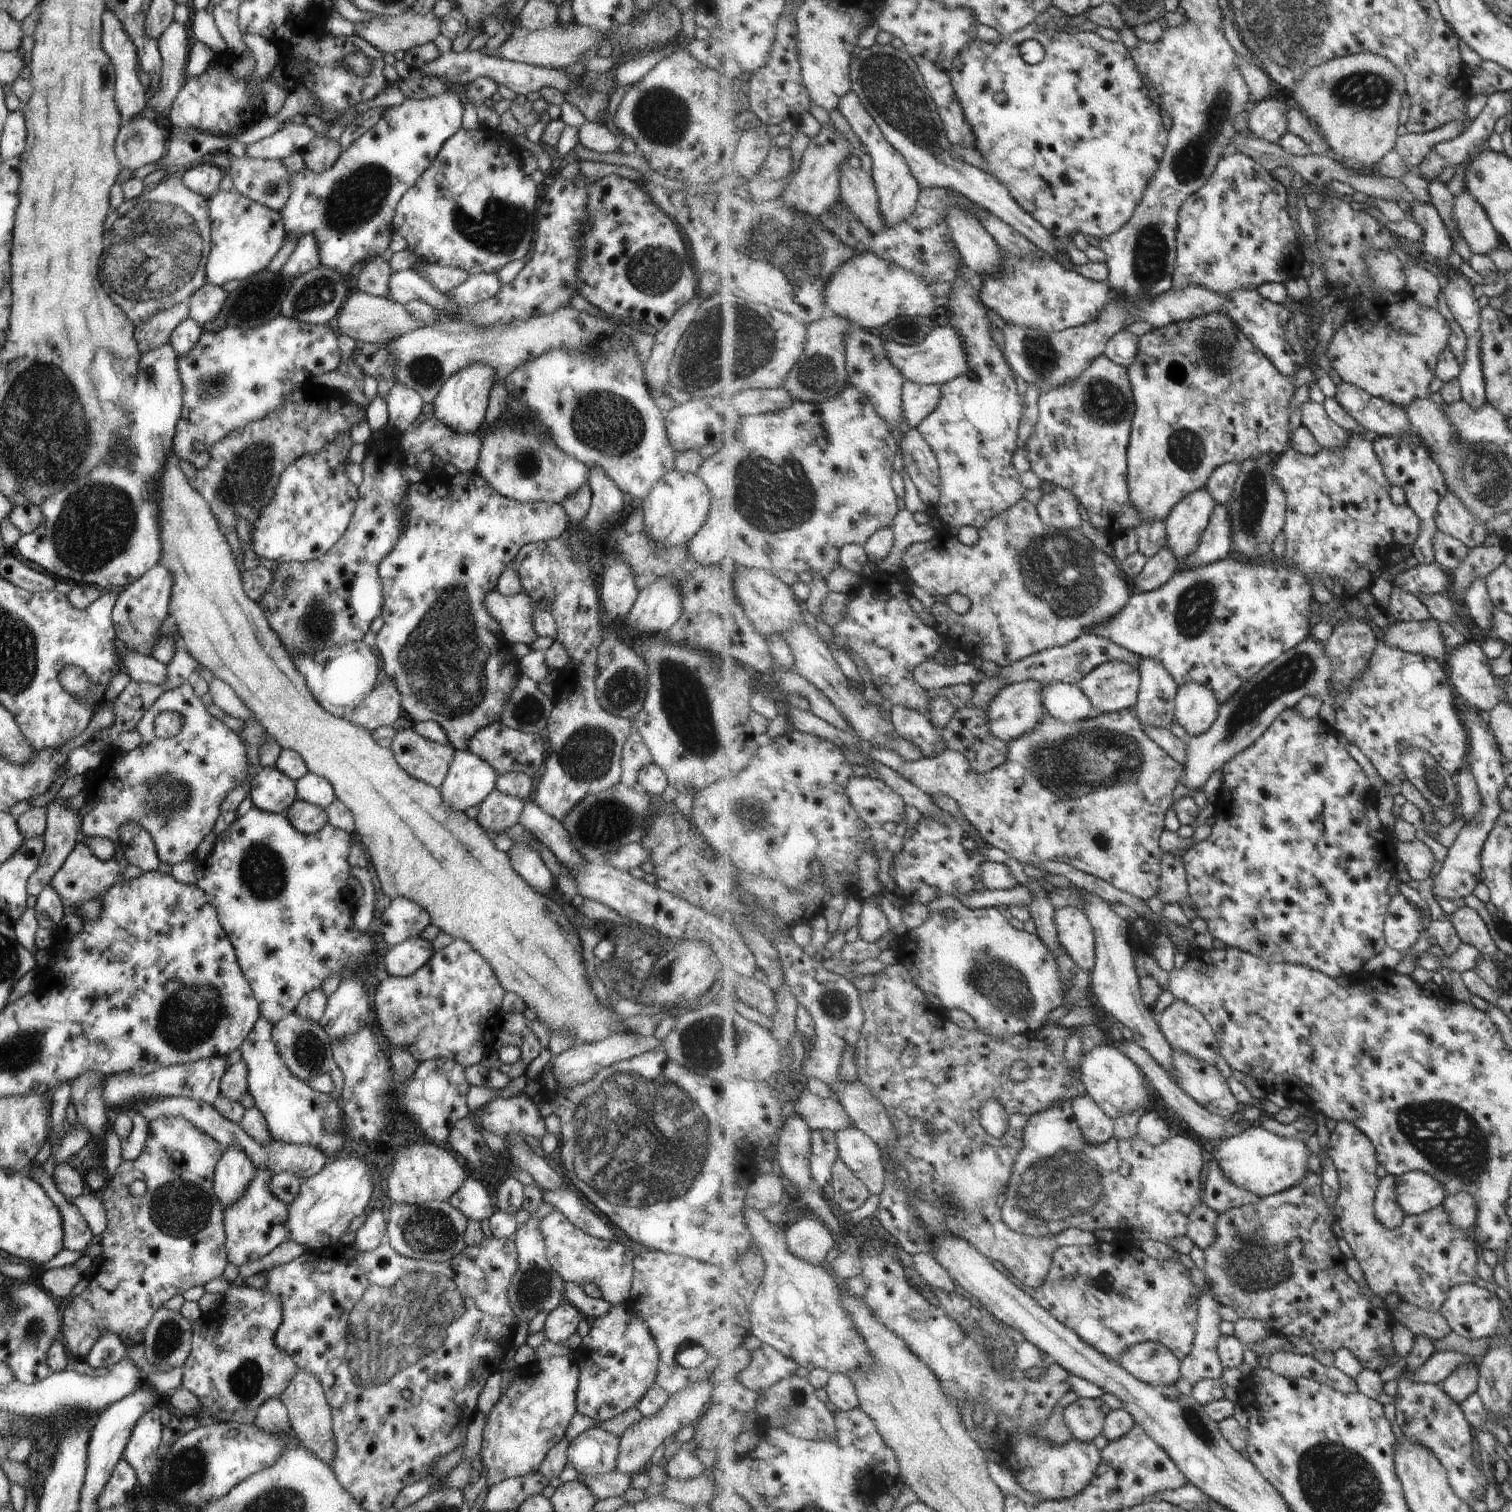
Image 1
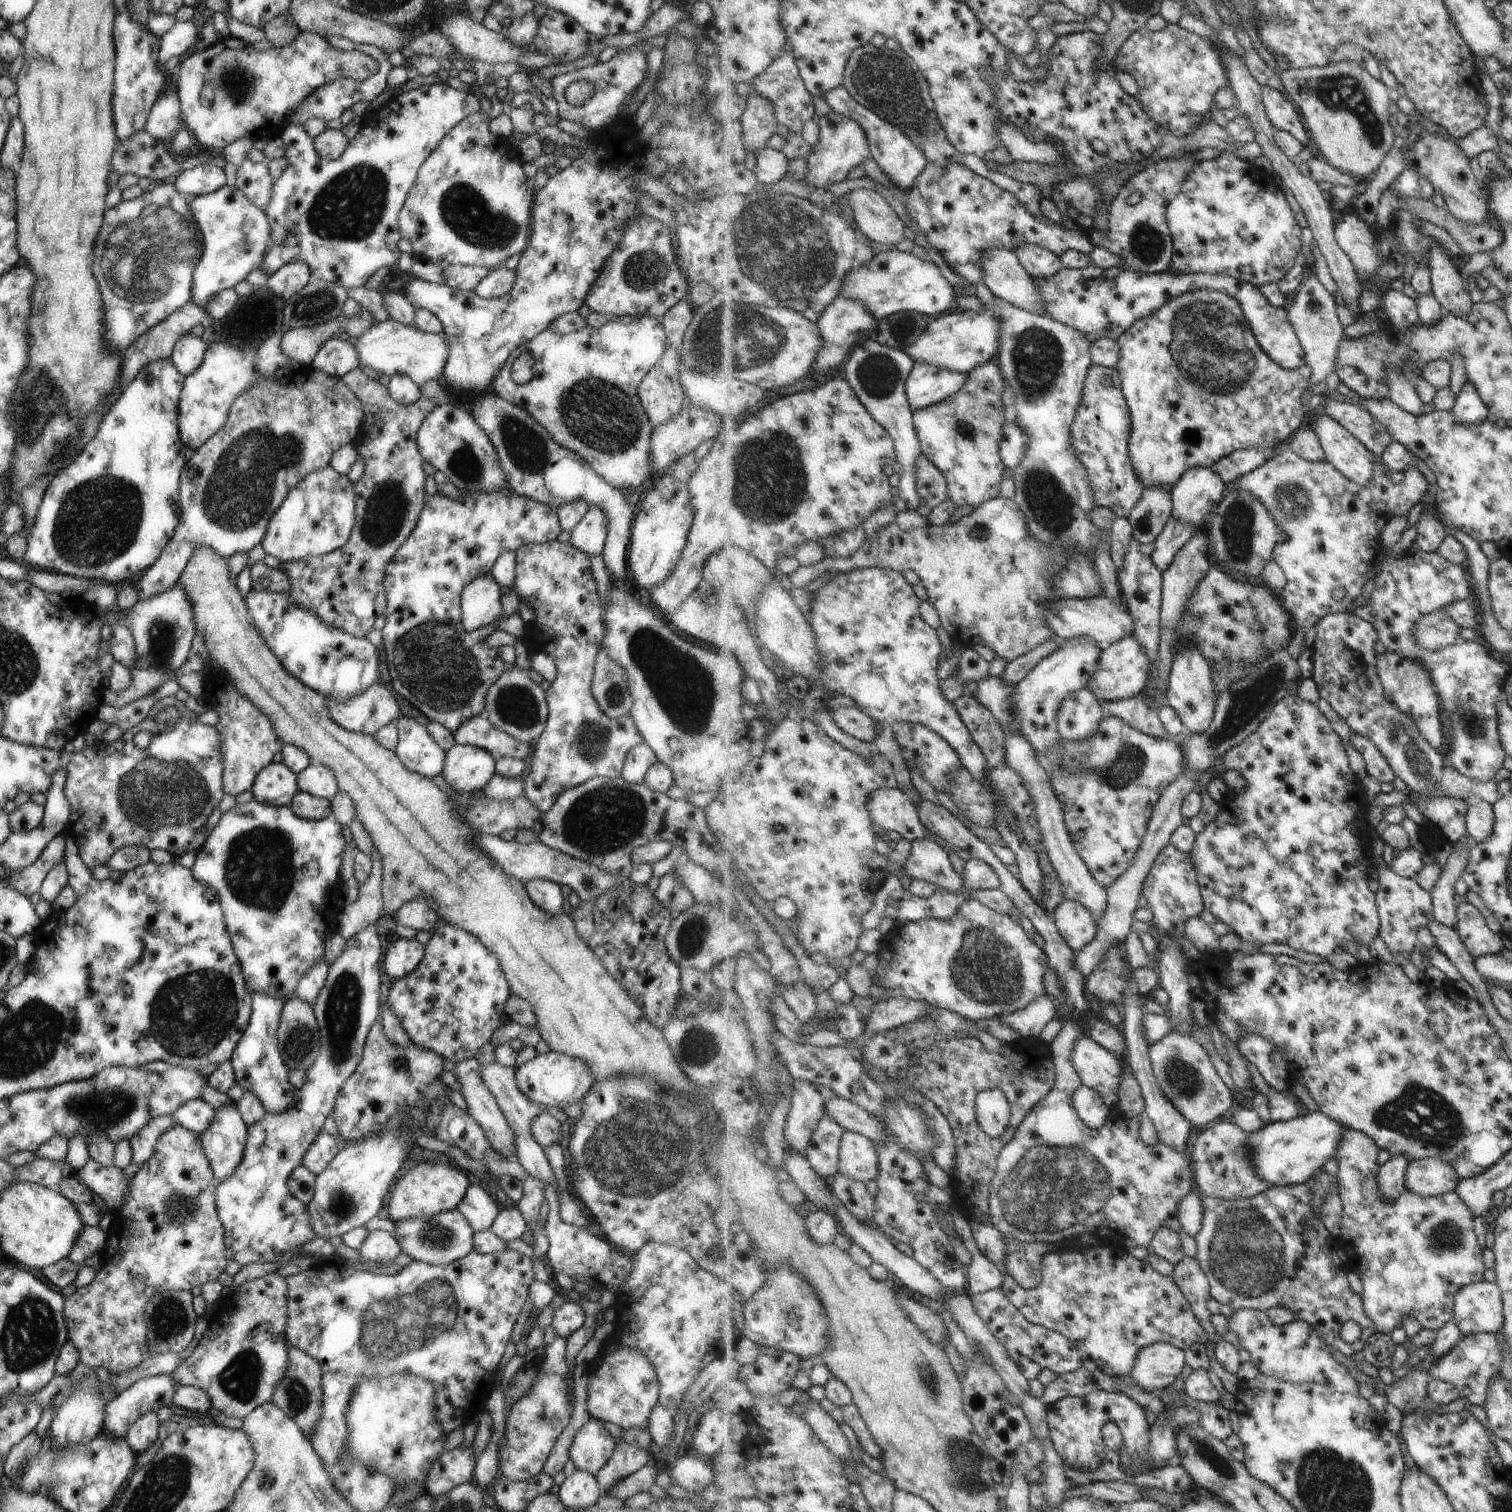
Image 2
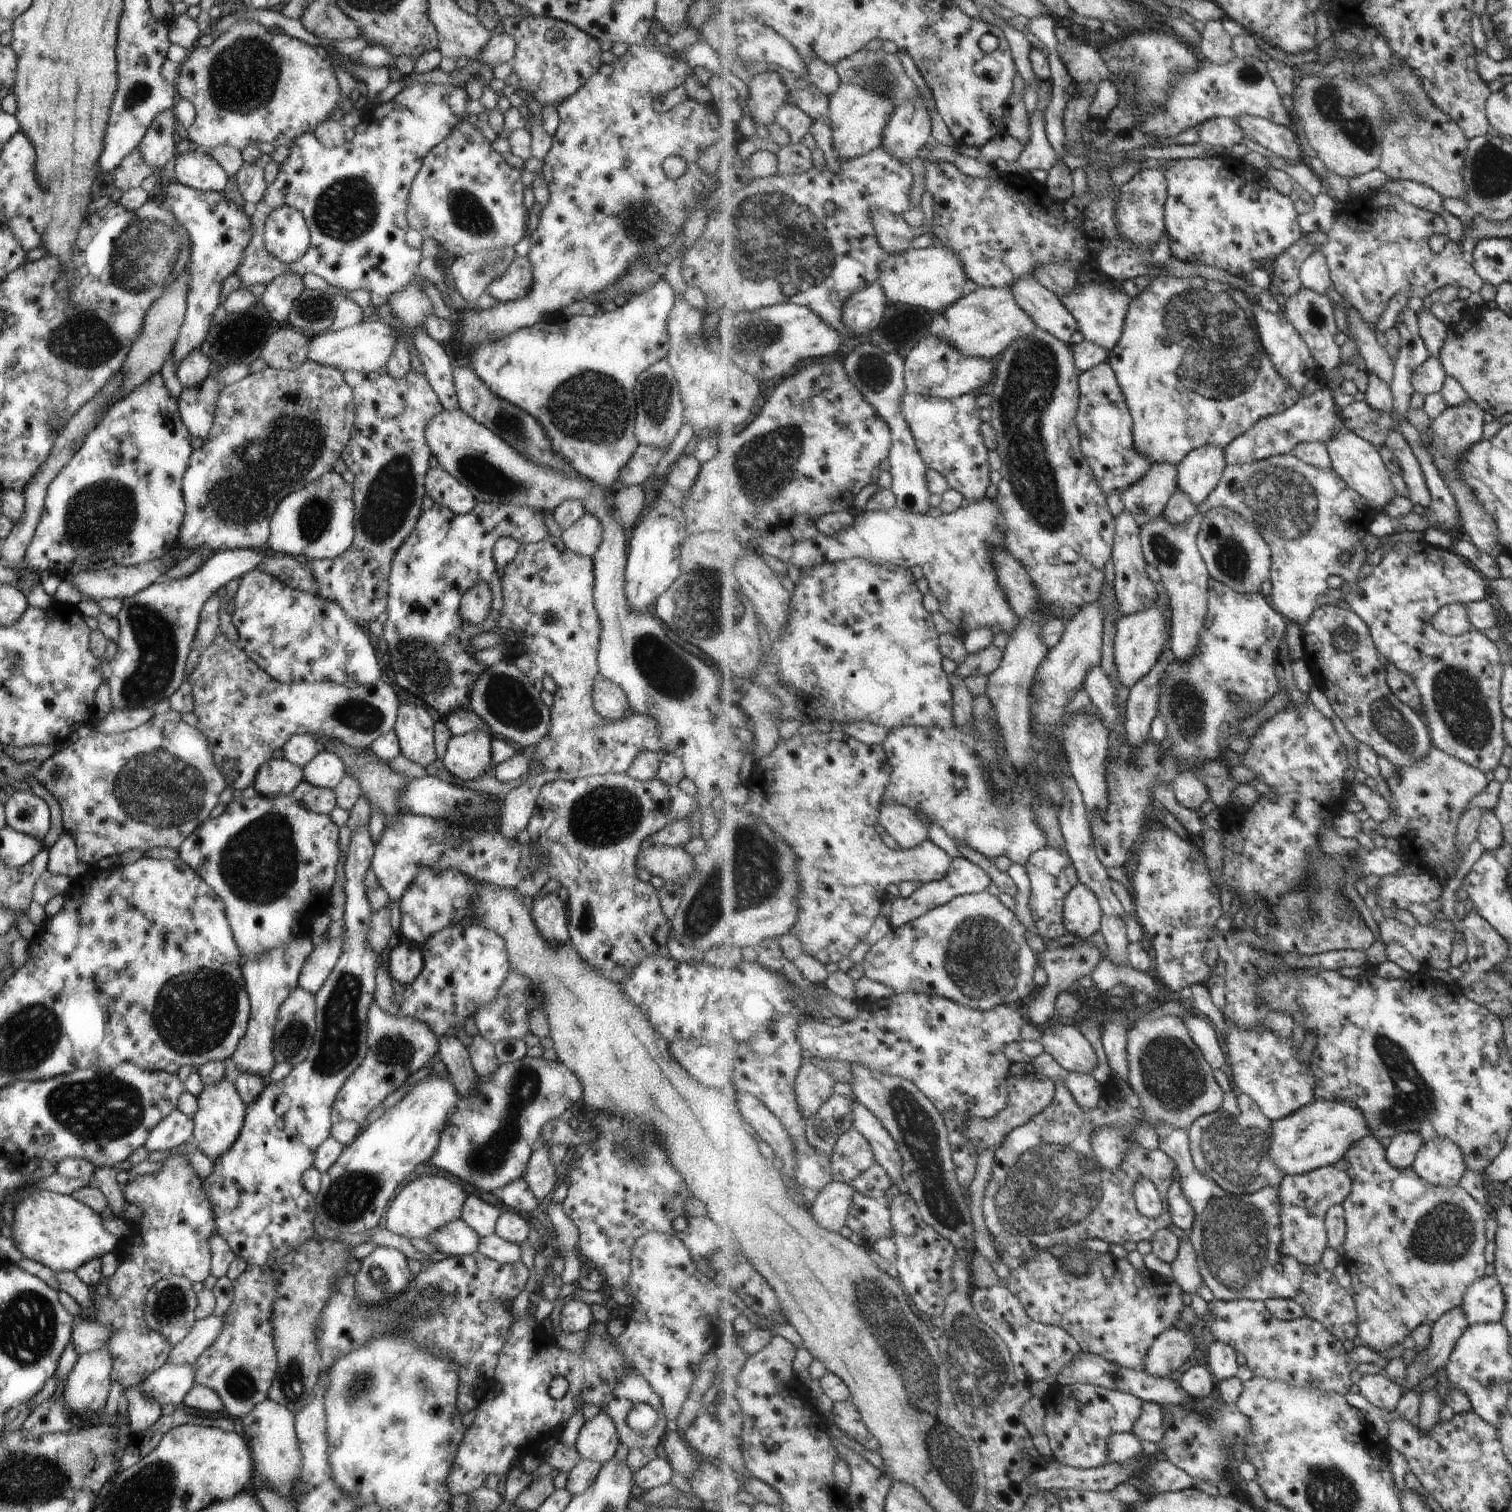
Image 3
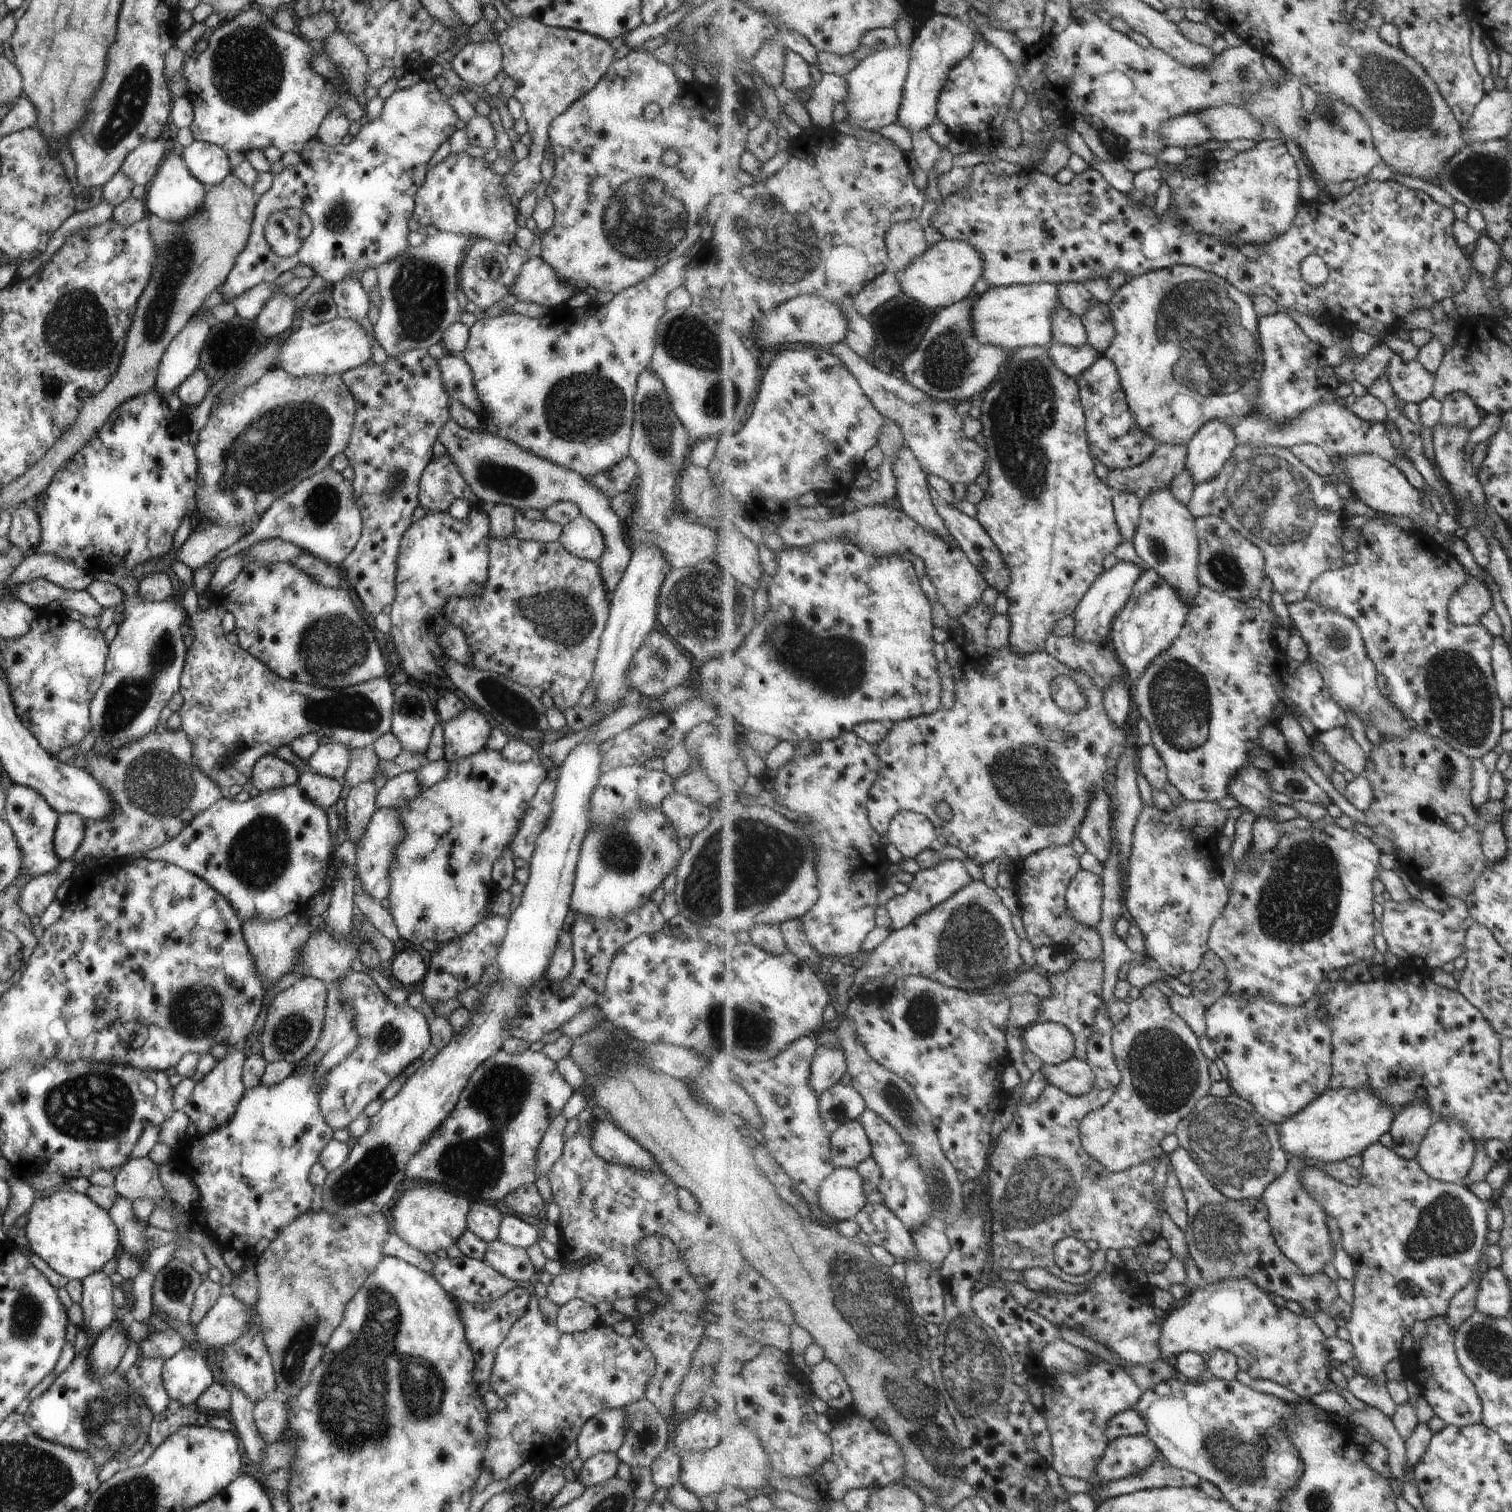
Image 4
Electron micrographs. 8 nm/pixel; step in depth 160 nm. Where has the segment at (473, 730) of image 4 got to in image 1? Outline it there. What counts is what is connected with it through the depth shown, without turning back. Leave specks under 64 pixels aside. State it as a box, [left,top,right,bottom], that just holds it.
[438,750,495,812]

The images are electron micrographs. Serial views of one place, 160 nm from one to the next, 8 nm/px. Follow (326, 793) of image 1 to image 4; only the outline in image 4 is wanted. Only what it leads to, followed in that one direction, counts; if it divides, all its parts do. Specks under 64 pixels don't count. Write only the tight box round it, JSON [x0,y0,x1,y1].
[304,740,350,782]

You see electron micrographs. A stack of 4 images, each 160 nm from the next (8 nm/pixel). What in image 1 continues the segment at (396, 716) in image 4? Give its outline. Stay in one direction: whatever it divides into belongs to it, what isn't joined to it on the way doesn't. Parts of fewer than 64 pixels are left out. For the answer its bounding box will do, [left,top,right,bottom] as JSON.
[390,728,454,788]

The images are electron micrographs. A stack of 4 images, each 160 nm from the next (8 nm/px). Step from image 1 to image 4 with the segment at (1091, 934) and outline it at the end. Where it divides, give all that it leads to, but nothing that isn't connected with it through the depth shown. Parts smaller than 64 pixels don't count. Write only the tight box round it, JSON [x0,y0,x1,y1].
[1066,869,1104,929]

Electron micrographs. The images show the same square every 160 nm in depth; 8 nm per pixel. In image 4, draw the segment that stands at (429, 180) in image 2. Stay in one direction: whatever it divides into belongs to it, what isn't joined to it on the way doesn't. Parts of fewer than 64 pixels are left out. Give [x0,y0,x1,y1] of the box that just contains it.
[412,151,518,243]

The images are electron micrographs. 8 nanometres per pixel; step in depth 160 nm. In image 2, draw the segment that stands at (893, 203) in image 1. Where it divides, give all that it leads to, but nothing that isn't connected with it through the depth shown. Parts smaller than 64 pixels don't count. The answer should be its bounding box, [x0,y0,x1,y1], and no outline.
[822,86,928,191]

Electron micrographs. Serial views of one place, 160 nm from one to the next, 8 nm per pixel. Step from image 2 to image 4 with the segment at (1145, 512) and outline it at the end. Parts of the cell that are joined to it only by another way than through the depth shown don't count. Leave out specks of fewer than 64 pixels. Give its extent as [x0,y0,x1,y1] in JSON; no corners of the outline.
[1108,445,1186,502]

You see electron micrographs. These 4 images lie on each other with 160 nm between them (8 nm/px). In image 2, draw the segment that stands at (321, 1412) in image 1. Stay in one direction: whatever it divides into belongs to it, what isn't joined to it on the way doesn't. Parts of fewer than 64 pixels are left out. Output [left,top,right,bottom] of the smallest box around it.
[270,1344,321,1436]

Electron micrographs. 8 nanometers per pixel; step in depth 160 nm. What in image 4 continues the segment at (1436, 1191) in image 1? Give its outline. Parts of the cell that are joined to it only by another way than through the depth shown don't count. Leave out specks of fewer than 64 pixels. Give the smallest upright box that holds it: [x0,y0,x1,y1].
[1418,1119,1476,1183]

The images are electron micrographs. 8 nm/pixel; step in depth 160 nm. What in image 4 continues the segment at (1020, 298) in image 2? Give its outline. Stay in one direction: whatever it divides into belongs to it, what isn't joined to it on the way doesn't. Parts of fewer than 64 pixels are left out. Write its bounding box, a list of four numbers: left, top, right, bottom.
[1052,306,1088,348]

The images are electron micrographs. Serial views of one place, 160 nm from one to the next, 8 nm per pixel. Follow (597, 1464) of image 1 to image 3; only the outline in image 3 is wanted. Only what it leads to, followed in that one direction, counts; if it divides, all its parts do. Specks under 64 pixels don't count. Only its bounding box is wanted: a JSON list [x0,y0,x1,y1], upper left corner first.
[574,1412,618,1463]

